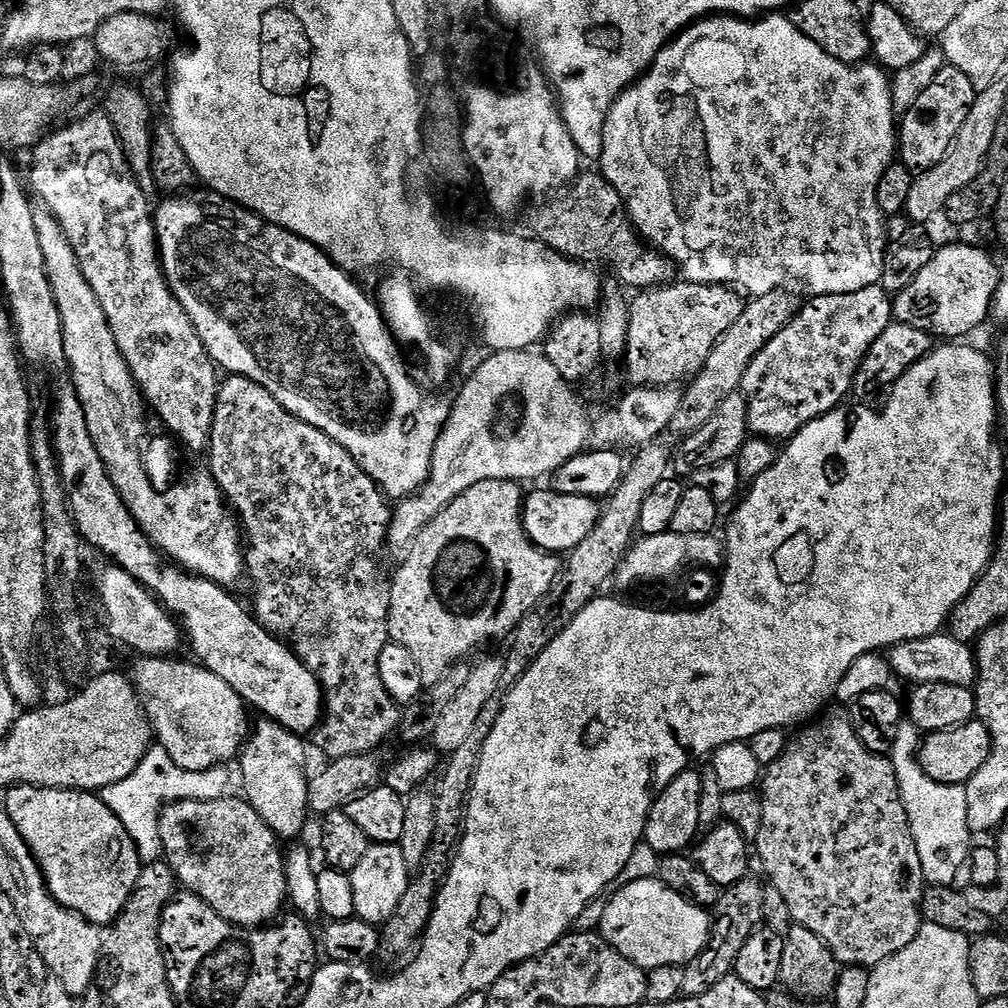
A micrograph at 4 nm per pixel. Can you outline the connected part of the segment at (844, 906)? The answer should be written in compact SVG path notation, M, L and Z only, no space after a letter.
M847 711L844 712L832 712L829 716L821 715L819 718L813 719L811 723L807 726L801 727L800 732L797 736L789 739L788 749L785 750L783 756L780 756L775 760L773 764L767 765L766 771L762 776L762 799L764 801L764 806L762 808L762 830L756 835L754 841L754 852L760 855L760 860L764 863L764 868L768 871L767 879L770 881L772 879L772 884L774 887L780 891L780 896L784 899L784 904L788 907L788 912L790 915L796 919L795 923L801 928L810 930L814 934L818 934L818 938L822 938L826 942L826 946L830 946L830 950L836 955L837 960L840 961L841 965L844 966L855 966L857 968L873 969L876 965L886 962L886 958L890 958L894 954L898 954L906 946L914 940L914 938L919 934L922 927L922 913L920 910L920 899L924 897L924 889L926 887L926 881L924 881L924 868L926 868L925 860L918 854L918 846L916 845L916 839L912 836L912 827L908 821L908 811L904 805L904 799L900 797L900 783L896 777L896 766L895 763L887 755L881 754L879 752L871 752L870 749L865 746L862 741L858 738L858 734L854 730L852 725L851 715Z

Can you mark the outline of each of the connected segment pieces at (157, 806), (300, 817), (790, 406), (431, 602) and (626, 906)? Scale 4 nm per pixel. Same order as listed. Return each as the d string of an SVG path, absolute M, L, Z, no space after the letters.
M156 750L138 766L138 770L134 770L130 778L100 789L100 799L106 806L110 806L112 813L120 819L122 826L126 826L128 833L134 838L141 865L152 864L163 857L160 814L169 798L184 798L189 795L190 791L184 785L184 776L187 773L178 765L171 763L163 751Z
M267 718L259 721L261 724L251 729L246 743L238 757L240 764L240 776L244 779L244 792L248 803L258 810L258 814L274 830L274 834L281 841L292 840L304 828L304 823L310 817L308 806L308 781L310 772L304 769L304 744L297 733L292 732L289 728L284 728L274 720Z
M883 283L854 294L812 296L789 324L750 362L742 395L748 399L748 431L753 437L787 441L810 422L841 407L874 338L894 323L894 300Z
M487 480L478 482L478 486L470 486L450 506L442 510L427 526L416 536L410 547L407 549L408 557L404 565L397 570L396 576L391 577L392 597L390 598L390 610L388 611L388 634L391 643L401 644L419 654L421 657L429 656L432 660L441 660L444 666L453 662L463 661L468 658L475 648L483 646L487 640L500 640L504 635L511 633L522 622L522 618L538 603L544 596L548 595L552 584L562 571L562 560L559 555L544 551L532 543L530 537L524 531L524 517L522 509L525 504L525 497L520 494L521 485L515 480Z
M660 878L630 882L624 887L617 887L611 896L612 901L609 899L604 906L605 914L598 927L599 935L603 936L604 941L618 954L622 954L639 968L651 970L671 964L688 966L691 960L693 963L708 947L708 941L712 935L713 917L705 909L692 903L687 896L674 891L665 881L663 884Z

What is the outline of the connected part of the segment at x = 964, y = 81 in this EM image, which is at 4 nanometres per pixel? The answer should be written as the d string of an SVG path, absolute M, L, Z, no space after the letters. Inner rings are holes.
M944 67L899 121L898 156L904 165L913 170L927 170L945 163L968 123L977 95L977 85L962 70Z

